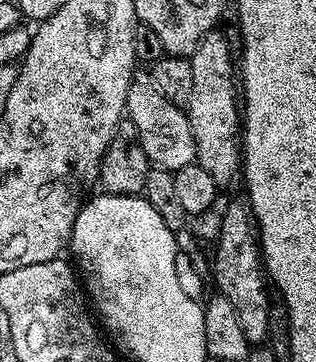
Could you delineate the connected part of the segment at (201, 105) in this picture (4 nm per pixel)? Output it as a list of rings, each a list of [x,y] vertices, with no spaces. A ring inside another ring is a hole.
[[[204,37],[195,57],[195,91],[188,99],[186,111],[189,127],[195,140],[195,161],[213,178],[225,181],[234,173],[234,134],[241,121],[234,114],[231,104],[230,73],[228,72],[227,51],[219,37]]]

